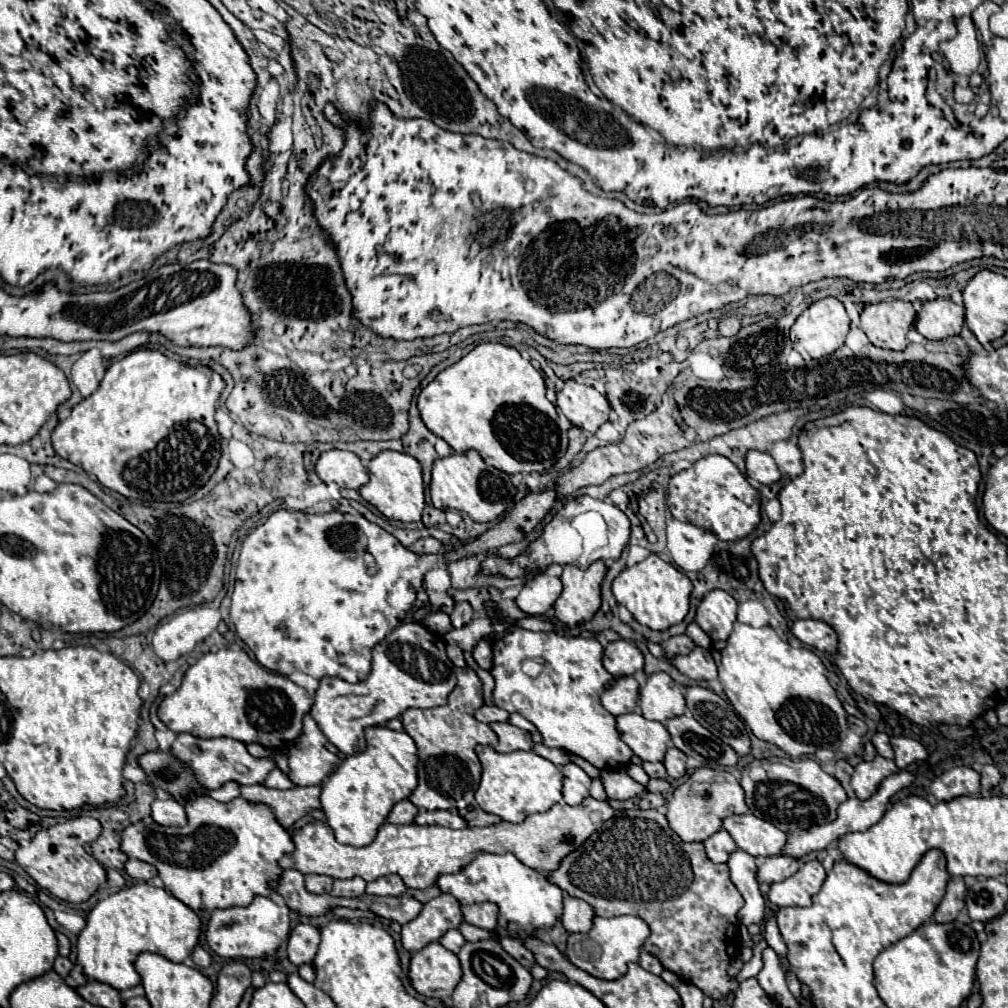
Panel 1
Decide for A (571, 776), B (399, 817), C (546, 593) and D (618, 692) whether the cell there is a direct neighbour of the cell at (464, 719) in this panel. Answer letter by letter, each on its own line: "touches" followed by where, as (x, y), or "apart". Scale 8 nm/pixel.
A: apart
B: touches (413, 803)
C: apart
D: apart

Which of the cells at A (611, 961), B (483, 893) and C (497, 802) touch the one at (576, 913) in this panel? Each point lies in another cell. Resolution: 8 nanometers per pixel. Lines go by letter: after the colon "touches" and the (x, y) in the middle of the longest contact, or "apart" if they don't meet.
A: touches (585, 932)
B: touches (562, 907)
C: apart

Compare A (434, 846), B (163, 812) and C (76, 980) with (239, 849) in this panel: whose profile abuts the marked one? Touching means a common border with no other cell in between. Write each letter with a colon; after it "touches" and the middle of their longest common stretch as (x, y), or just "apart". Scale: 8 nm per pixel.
A: touches (287, 853)
B: touches (172, 826)
C: apart

